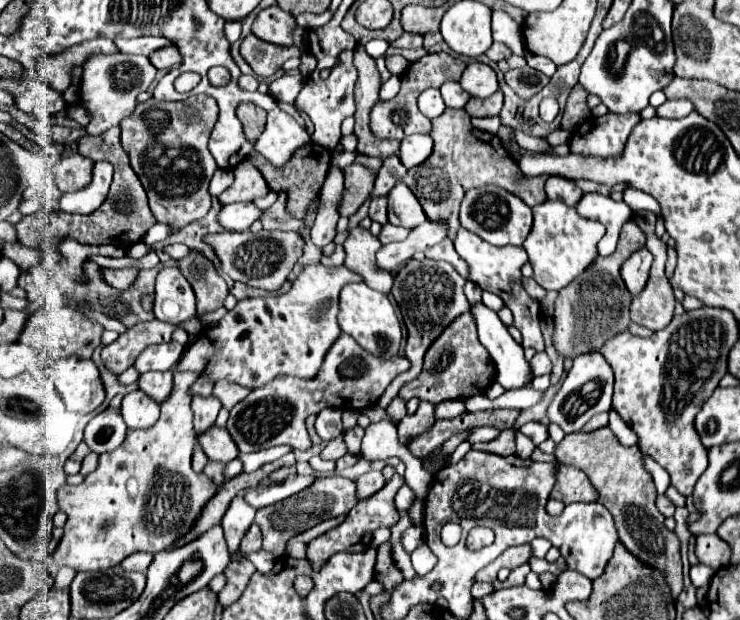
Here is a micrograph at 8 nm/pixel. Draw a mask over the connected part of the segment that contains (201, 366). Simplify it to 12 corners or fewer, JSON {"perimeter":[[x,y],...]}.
{"perimeter":[[308,265],[280,297],[238,301],[178,369],[248,389],[312,379],[338,339],[338,293]]}

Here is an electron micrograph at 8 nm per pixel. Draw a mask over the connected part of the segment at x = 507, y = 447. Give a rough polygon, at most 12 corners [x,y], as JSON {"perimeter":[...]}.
{"perimeter":[[506,429],[492,443],[478,443],[480,451],[500,455],[516,453],[514,431]]}

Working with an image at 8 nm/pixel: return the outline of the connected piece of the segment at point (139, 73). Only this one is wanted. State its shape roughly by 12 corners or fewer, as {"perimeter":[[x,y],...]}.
{"perimeter":[[90,55],[88,135],[118,127],[156,69],[144,55]]}

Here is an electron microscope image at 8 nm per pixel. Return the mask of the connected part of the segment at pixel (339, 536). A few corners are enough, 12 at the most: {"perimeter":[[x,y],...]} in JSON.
{"perimeter":[[398,473],[306,547],[318,569],[338,551],[364,551],[378,527],[398,521]]}

